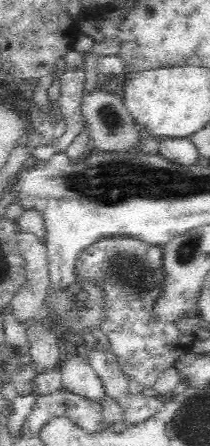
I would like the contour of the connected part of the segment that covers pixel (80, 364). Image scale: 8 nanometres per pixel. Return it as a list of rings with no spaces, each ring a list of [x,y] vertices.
[[[77,354],[63,361],[60,366],[63,389],[70,389],[71,392],[87,396],[90,400],[100,401],[105,395],[104,385],[87,359]]]

